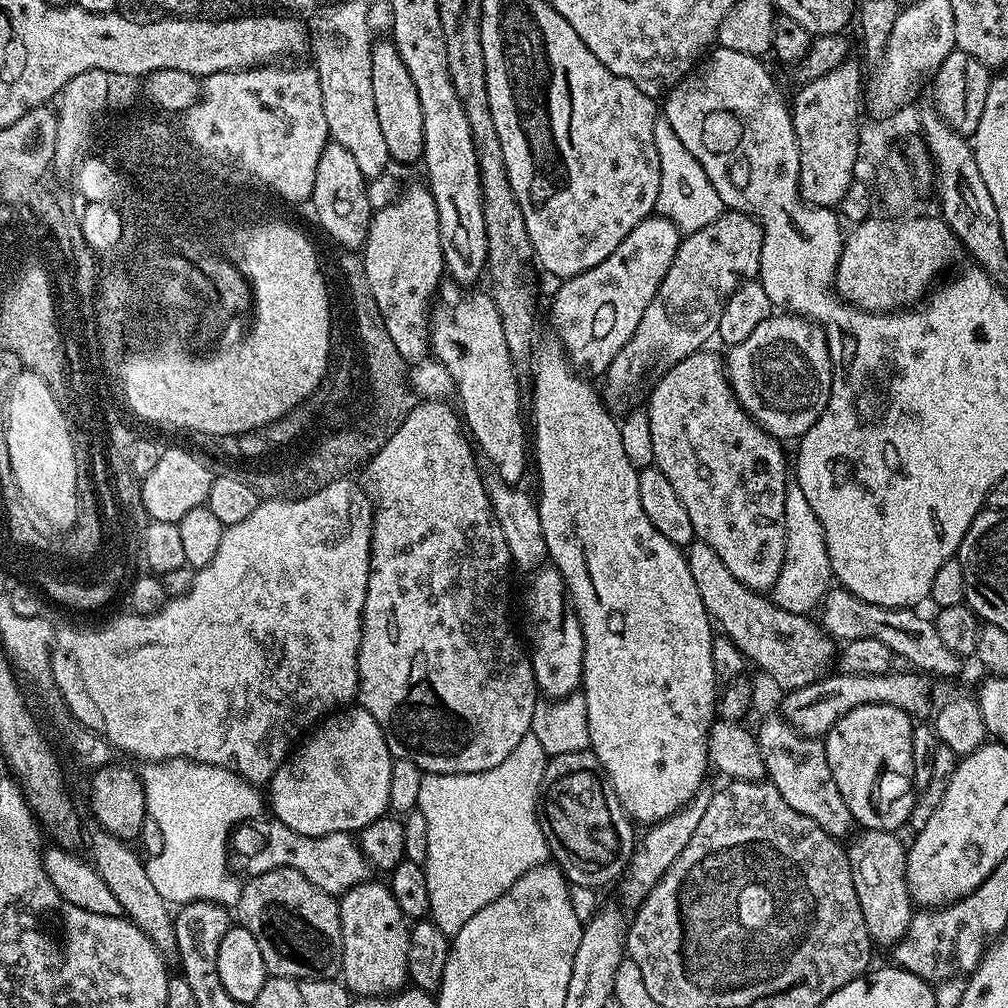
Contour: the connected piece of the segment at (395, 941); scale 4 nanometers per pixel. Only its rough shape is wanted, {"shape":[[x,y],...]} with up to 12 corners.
{"shape":[[387,883],[339,897],[342,980],[360,998],[409,983],[409,921]]}

